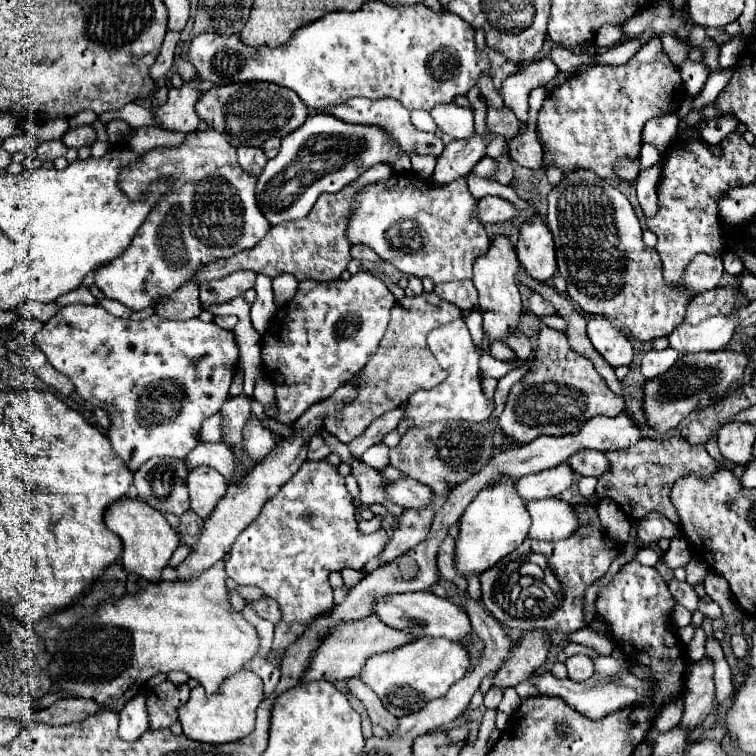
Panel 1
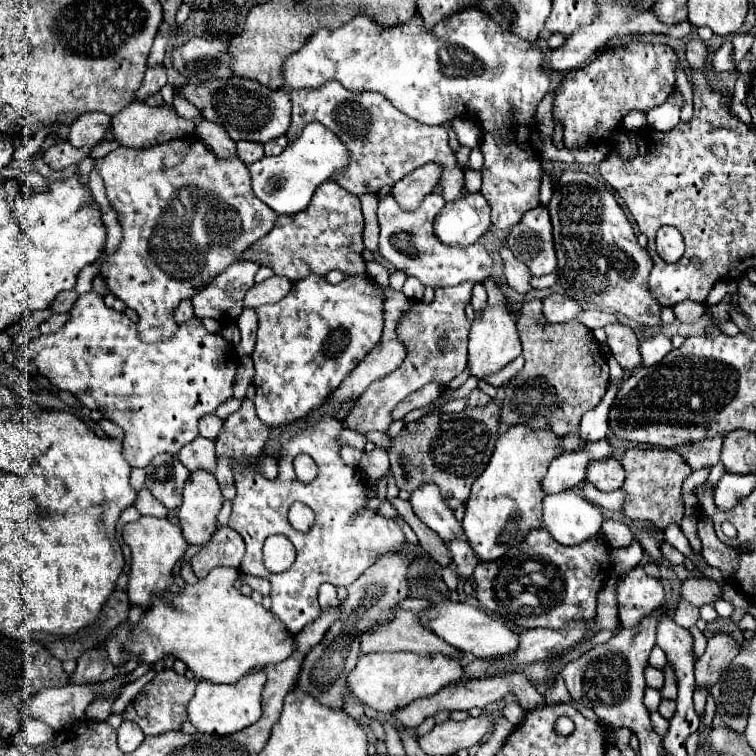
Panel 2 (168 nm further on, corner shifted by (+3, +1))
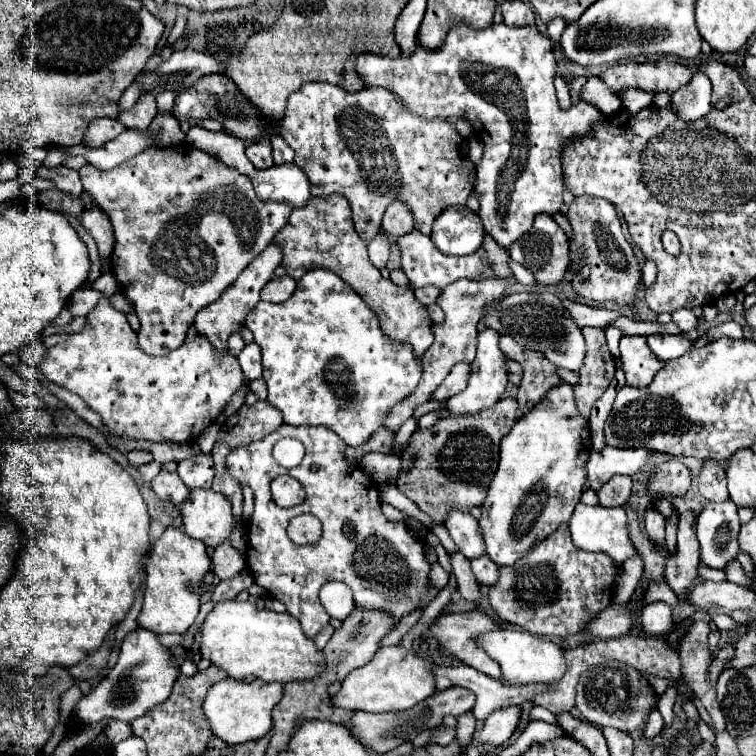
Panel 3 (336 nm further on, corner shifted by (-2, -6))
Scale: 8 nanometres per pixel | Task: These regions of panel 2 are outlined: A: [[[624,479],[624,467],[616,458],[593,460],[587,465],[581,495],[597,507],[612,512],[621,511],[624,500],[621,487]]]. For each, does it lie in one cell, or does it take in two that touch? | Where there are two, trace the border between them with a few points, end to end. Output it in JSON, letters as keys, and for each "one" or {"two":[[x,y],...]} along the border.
{"A":{"two":[[586,481],[588,480],[602,491],[620,489]]}}

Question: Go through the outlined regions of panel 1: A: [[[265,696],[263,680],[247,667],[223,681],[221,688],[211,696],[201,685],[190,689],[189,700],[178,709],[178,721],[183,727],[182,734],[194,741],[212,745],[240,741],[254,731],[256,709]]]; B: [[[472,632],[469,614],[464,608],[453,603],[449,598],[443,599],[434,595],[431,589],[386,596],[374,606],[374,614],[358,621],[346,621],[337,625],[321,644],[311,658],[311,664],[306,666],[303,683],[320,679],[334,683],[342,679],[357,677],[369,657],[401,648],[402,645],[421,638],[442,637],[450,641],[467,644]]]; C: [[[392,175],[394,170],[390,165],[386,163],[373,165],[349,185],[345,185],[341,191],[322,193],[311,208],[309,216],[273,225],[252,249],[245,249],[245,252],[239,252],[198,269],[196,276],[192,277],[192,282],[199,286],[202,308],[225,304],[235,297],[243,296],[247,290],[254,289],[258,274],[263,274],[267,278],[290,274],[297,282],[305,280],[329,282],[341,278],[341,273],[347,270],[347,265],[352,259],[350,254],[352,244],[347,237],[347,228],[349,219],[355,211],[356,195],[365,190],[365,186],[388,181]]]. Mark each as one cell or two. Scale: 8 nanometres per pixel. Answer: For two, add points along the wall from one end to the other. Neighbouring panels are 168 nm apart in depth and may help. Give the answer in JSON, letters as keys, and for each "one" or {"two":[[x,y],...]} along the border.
{"A":"one","B":{"two":[[374,614],[387,624],[395,628],[401,628],[418,637]]},"C":{"two":[[257,274],[252,270],[242,269],[236,270],[220,279],[202,280],[197,283]]}}

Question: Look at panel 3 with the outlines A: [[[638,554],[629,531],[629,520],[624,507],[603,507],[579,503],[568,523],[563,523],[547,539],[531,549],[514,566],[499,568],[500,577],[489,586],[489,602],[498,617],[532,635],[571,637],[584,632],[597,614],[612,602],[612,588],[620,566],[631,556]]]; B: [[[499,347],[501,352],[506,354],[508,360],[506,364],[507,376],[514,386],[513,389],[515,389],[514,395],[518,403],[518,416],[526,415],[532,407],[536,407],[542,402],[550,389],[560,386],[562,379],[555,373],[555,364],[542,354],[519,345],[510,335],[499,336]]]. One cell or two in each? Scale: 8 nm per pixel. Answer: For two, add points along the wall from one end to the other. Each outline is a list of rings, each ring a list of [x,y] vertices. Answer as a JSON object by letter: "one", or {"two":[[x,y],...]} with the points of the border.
{"A":{"two":[[568,523],[567,527],[571,542],[575,546],[585,551],[603,552],[619,566]]},"B":{"two":[[508,360],[515,360],[521,368],[520,382],[516,389]]}}

